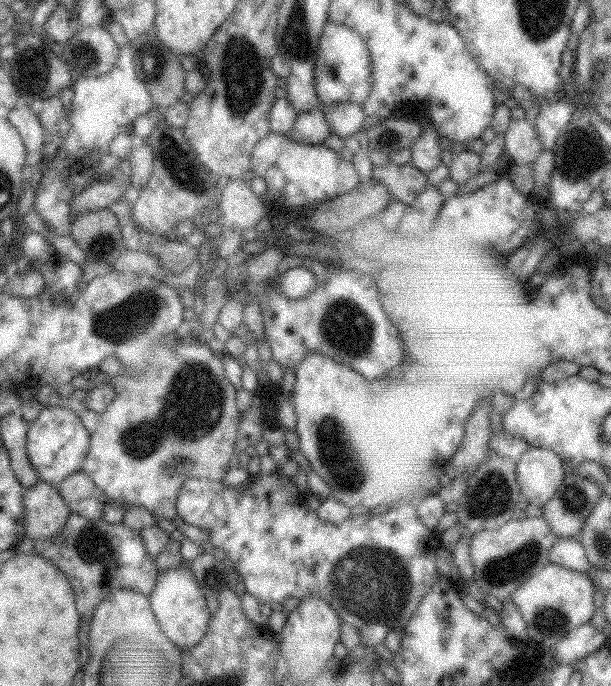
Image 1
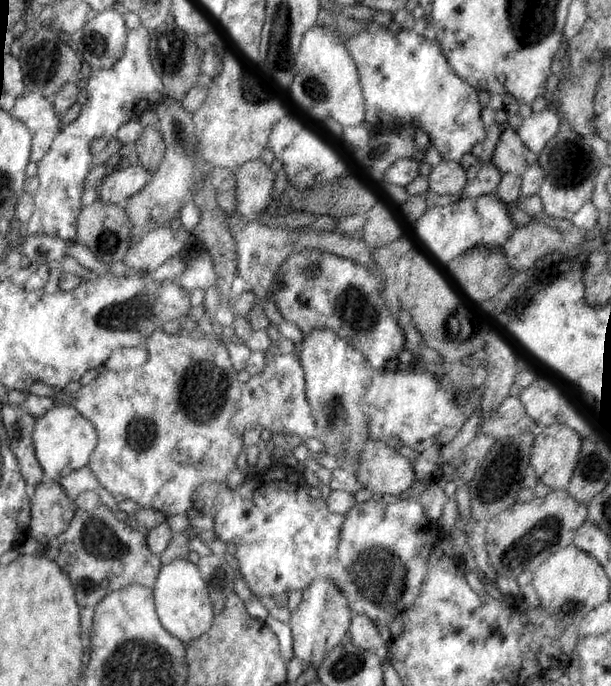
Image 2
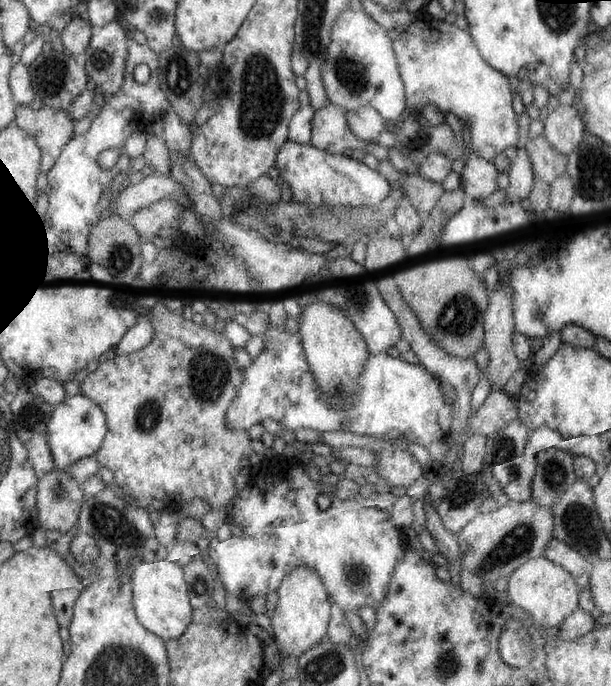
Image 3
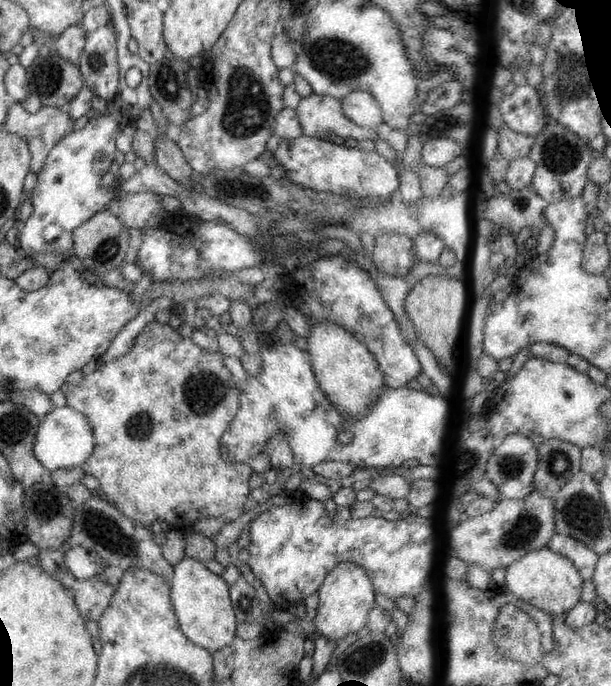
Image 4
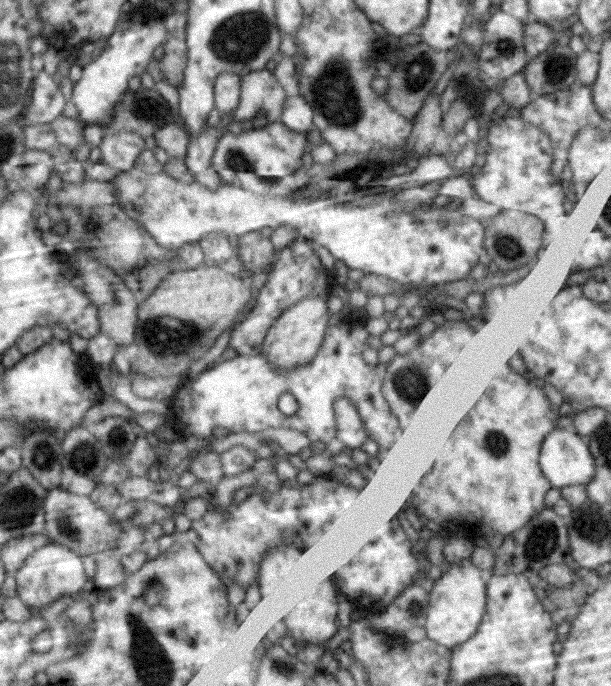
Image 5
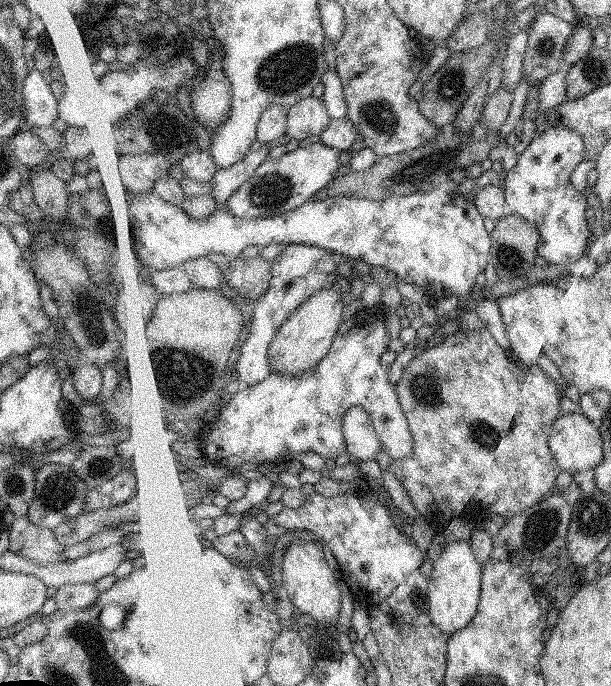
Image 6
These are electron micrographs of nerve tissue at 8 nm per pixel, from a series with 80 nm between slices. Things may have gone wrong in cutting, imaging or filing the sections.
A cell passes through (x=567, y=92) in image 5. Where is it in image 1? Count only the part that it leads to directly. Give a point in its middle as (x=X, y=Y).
(x=27, y=121)

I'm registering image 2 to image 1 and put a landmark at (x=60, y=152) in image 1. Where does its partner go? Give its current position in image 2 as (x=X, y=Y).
(x=67, y=145)

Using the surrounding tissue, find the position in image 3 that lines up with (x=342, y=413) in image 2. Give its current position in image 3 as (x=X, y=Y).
(x=346, y=404)

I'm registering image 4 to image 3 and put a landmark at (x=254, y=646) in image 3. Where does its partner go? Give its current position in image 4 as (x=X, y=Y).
(x=294, y=651)

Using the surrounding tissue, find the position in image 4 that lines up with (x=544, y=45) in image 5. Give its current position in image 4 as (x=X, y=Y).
(x=61, y=57)

